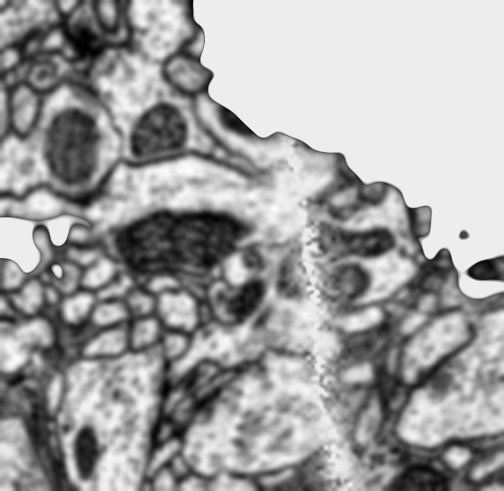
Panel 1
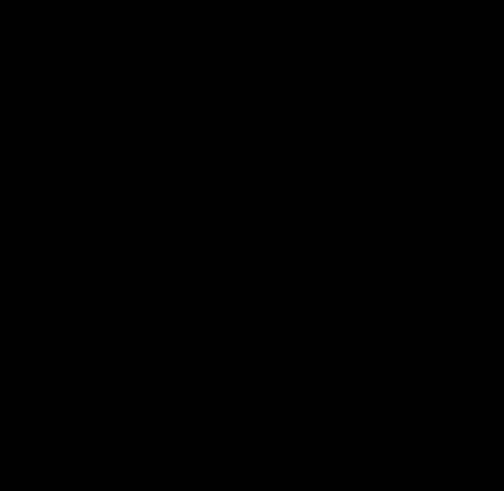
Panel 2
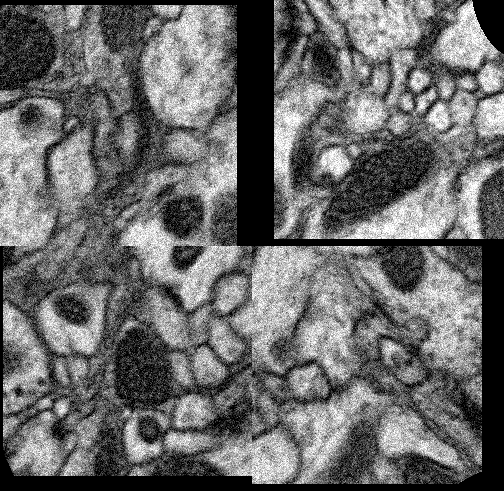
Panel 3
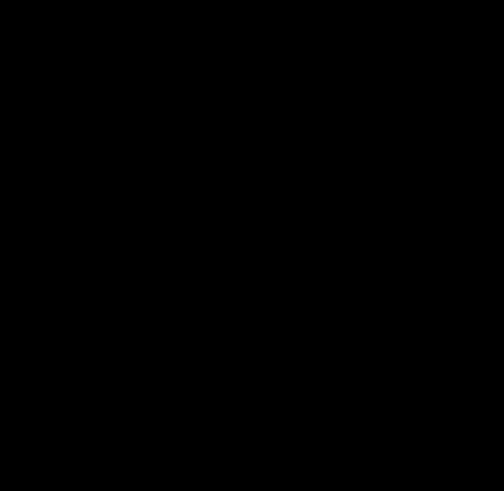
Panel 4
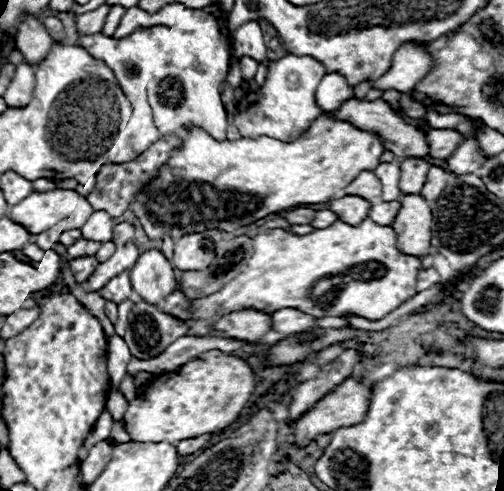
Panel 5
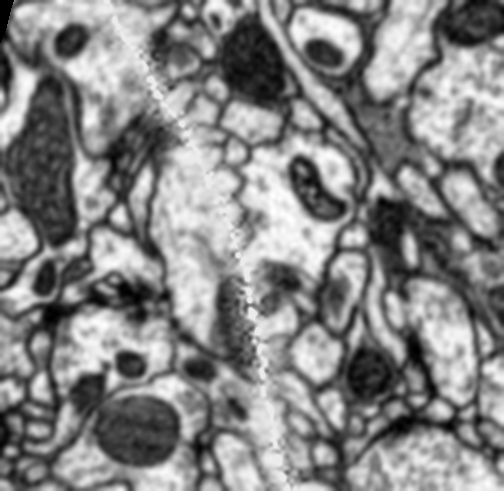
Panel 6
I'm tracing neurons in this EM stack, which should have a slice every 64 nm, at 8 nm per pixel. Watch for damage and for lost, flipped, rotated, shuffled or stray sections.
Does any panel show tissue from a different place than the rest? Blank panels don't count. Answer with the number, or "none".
none

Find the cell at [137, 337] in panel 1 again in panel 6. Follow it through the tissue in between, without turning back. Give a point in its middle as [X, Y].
[333, 406]

